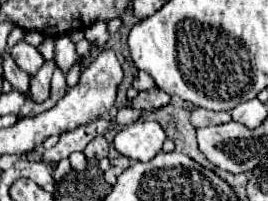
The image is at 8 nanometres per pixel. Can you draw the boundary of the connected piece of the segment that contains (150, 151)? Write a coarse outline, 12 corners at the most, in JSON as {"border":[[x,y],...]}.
{"border":[[137,121],[115,135],[115,149],[151,161],[167,139],[157,121]]}

